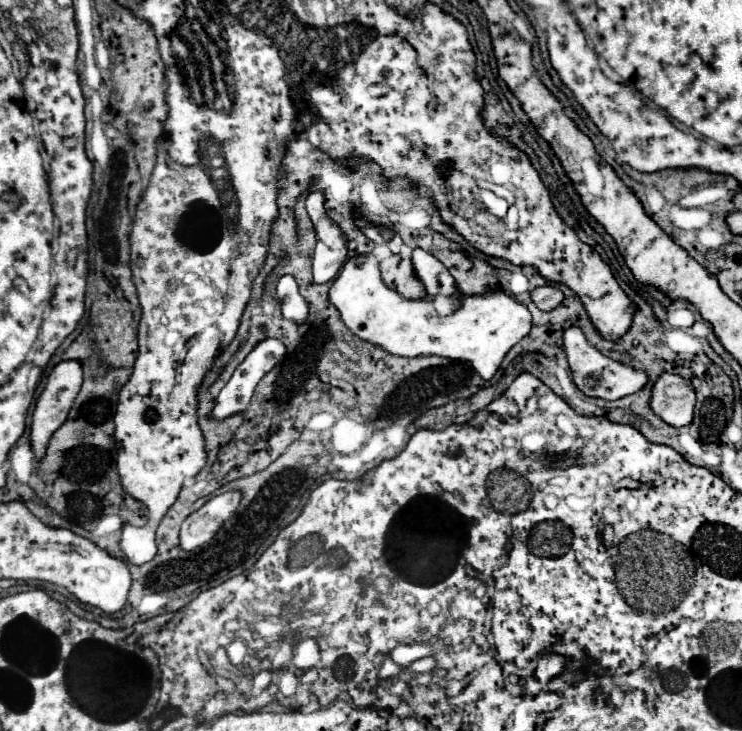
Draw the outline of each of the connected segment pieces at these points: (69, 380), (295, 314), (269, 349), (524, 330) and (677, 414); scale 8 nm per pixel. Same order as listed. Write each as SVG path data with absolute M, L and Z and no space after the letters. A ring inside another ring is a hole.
M77 360L62 361L51 370L45 390L41 392L35 412L33 412L33 424L31 424L31 446L35 452L35 458L41 460L45 456L47 444L53 436L53 432L67 420L67 414L71 410L71 400L74 400L80 391L83 382L82 364Z
M285 275L277 282L277 300L281 304L283 318L297 320L297 324L301 324L301 320L305 320L307 304L303 300L303 296L299 294L298 285L291 275Z
M267 338L255 346L249 356L237 366L231 380L219 392L209 418L223 420L227 416L239 414L247 408L255 386L259 380L285 356L281 341Z
M421 248L413 250L413 264L417 268L417 274L421 276L421 282L429 288L429 294L459 296L459 310L455 314L451 314L449 318L437 318L433 300L405 300L403 296L397 296L383 284L379 262L373 254L349 258L337 276L337 286L331 286L329 298L339 308L347 328L359 338L397 356L413 358L435 354L451 360L461 360L471 364L471 368L483 380L491 380L509 348L529 334L533 324L529 308L517 298L505 294L501 288L477 296L459 292L449 270ZM421 258L427 258L429 264L423 264Z
M663 374L653 386L651 408L657 416L661 416L669 426L687 426L693 422L695 412L695 388L689 380Z

